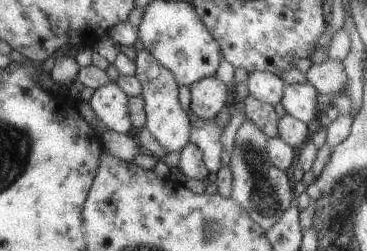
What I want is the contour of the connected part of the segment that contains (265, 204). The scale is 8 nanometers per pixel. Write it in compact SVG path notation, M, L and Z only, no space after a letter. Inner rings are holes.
M245 120L237 131L229 164L233 173L232 198L246 209L251 219L264 230L271 229L295 199L287 172L269 163L266 154L268 139L251 120Z

